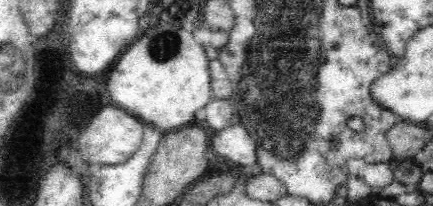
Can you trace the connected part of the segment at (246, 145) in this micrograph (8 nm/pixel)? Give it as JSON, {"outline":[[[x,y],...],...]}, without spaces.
{"outline":[[[232,123],[220,131],[216,130],[211,143],[220,157],[226,157],[238,165],[256,163],[256,142],[248,135],[244,125]]]}

